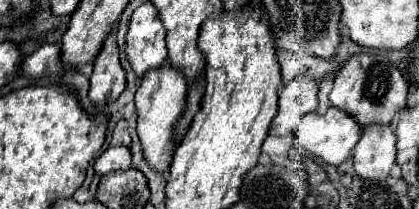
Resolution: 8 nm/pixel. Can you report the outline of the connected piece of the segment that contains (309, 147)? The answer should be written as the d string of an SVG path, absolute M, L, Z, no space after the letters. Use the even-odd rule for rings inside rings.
M328 107L324 115L320 115L318 111L312 111L312 113L306 113L306 117L302 117L300 127L294 131L293 145L300 145L301 148L320 157L324 163L340 165L350 157L358 139L360 139L358 121L354 121L354 117L350 117L348 113L342 113L342 109Z

